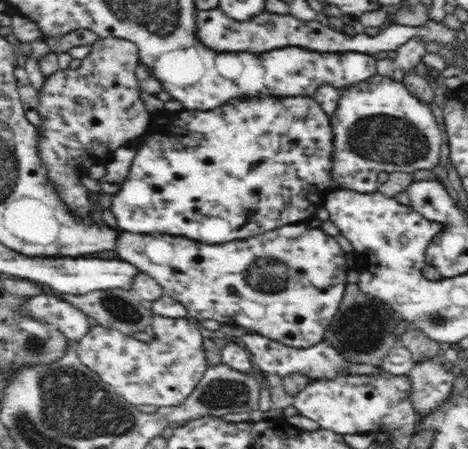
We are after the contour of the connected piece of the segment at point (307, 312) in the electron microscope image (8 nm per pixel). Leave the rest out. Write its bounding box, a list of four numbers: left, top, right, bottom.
[115,222,350,348]

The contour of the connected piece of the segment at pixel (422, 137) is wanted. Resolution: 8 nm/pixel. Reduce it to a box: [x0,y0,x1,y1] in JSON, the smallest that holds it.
[329,73,442,192]

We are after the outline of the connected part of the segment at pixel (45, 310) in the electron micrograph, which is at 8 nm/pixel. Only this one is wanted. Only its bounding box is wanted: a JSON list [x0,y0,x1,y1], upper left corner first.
[21,294,91,341]

